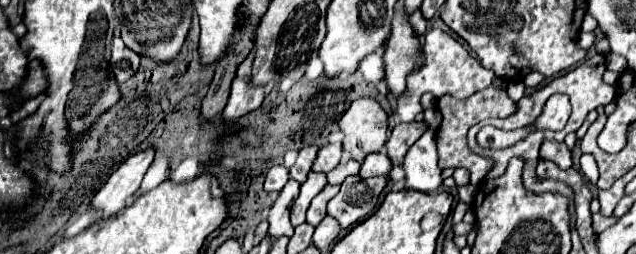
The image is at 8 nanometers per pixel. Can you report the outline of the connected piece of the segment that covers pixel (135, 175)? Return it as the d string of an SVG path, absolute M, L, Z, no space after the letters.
M153 149L129 155L107 179L107 183L95 193L91 199L91 209L101 211L99 219L113 217L129 205L133 193L141 185L141 179L153 161L153 155Z

